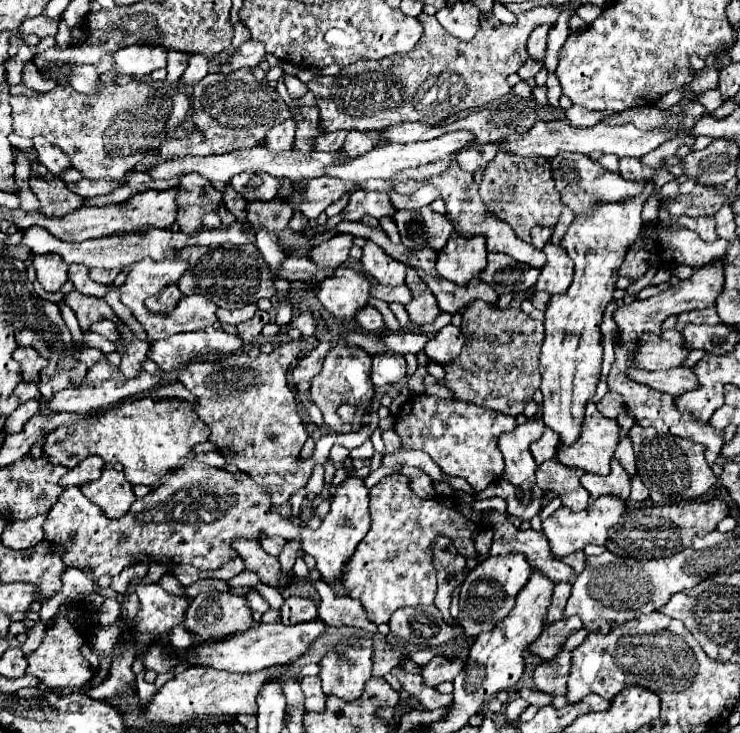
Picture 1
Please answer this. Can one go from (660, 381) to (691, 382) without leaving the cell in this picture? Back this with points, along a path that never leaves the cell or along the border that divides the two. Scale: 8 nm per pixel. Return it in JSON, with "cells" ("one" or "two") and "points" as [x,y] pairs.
{"cells":"one","points":[[675,381]]}

